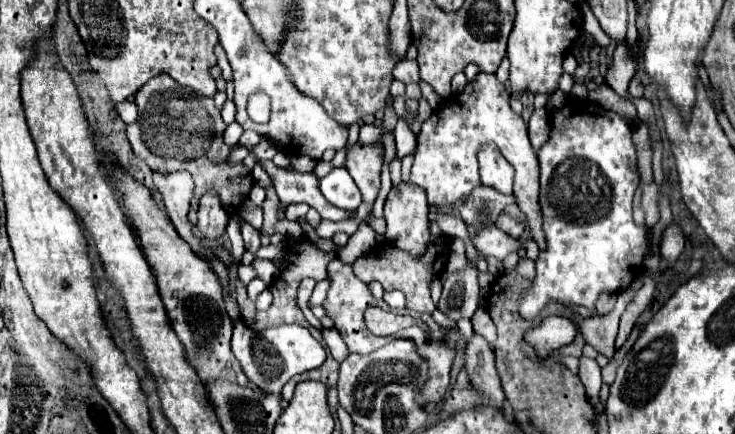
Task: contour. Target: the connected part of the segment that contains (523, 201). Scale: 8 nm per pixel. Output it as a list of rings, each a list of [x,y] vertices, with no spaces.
[[[480,72],[472,82],[466,84],[464,92],[458,94],[460,110],[436,110],[432,116],[422,124],[422,132],[418,134],[418,150],[416,160],[412,164],[410,182],[424,188],[430,204],[452,204],[468,196],[472,188],[478,186],[478,164],[476,152],[482,142],[494,140],[506,156],[506,160],[514,166],[514,198],[518,208],[528,218],[528,228],[532,240],[538,244],[540,250],[546,248],[544,232],[542,232],[542,212],[538,204],[538,158],[528,138],[526,122],[520,114],[514,114],[510,104],[510,94],[506,92],[504,84],[496,80],[494,74]]]

